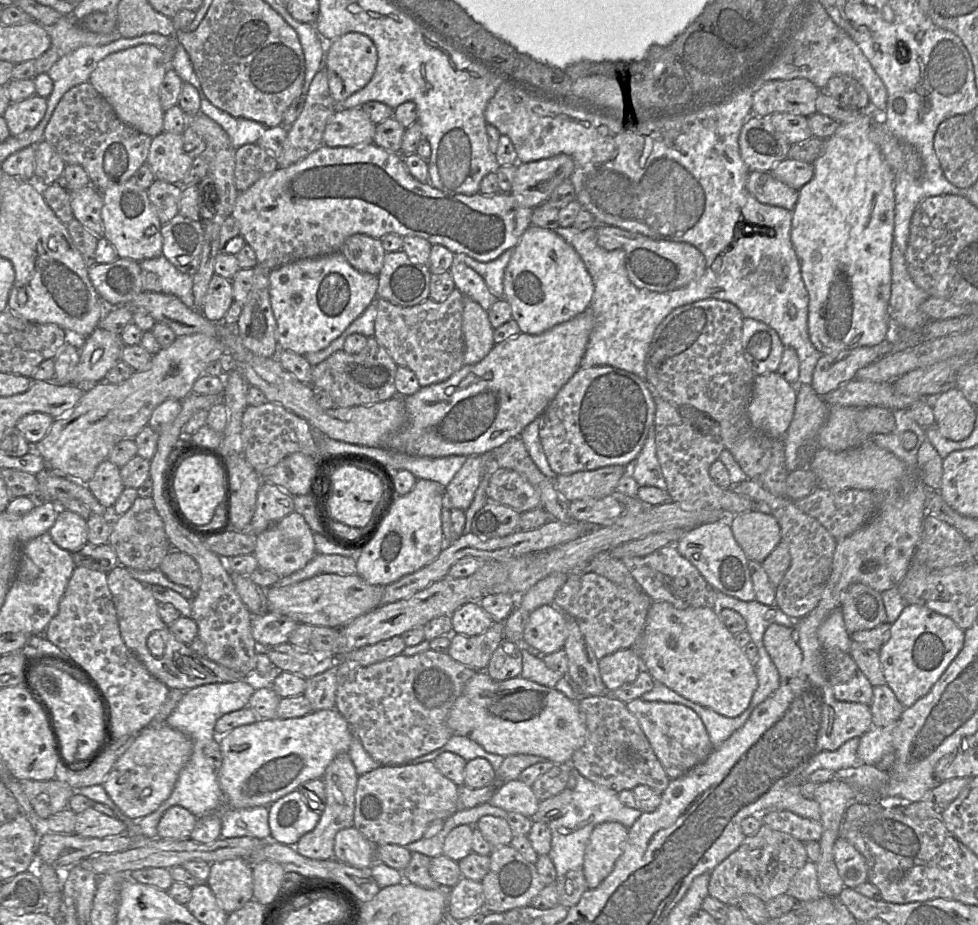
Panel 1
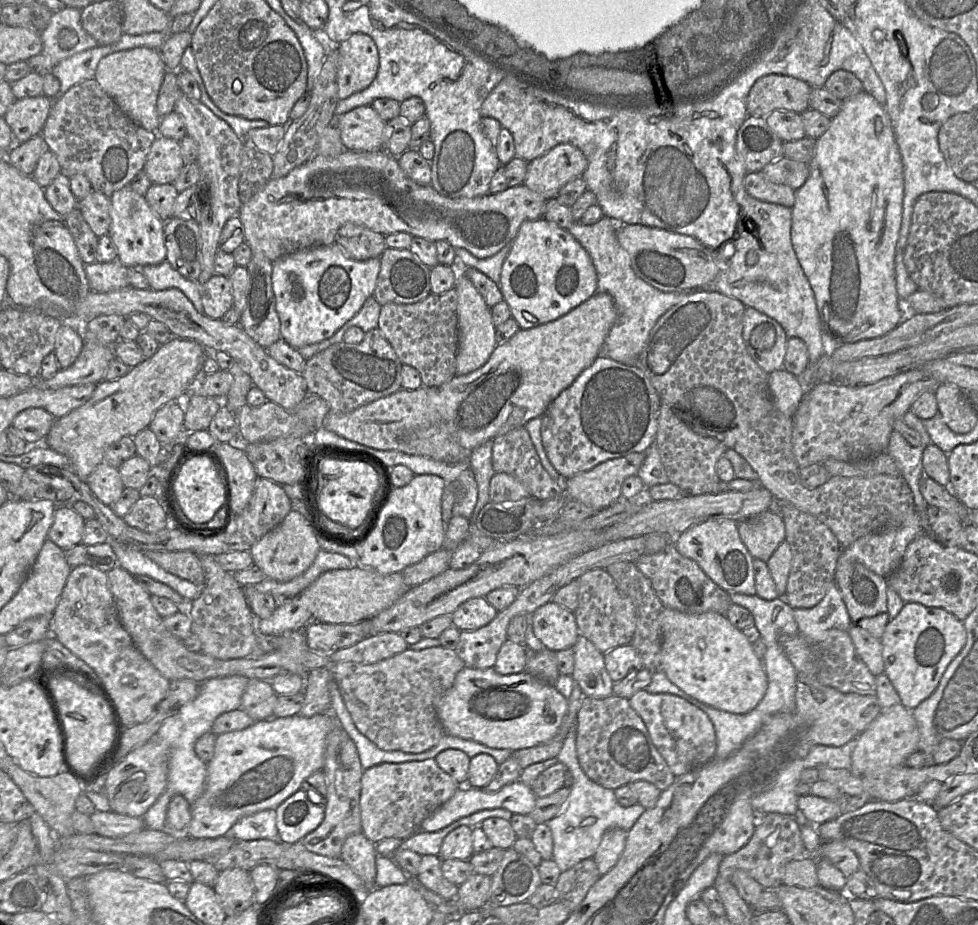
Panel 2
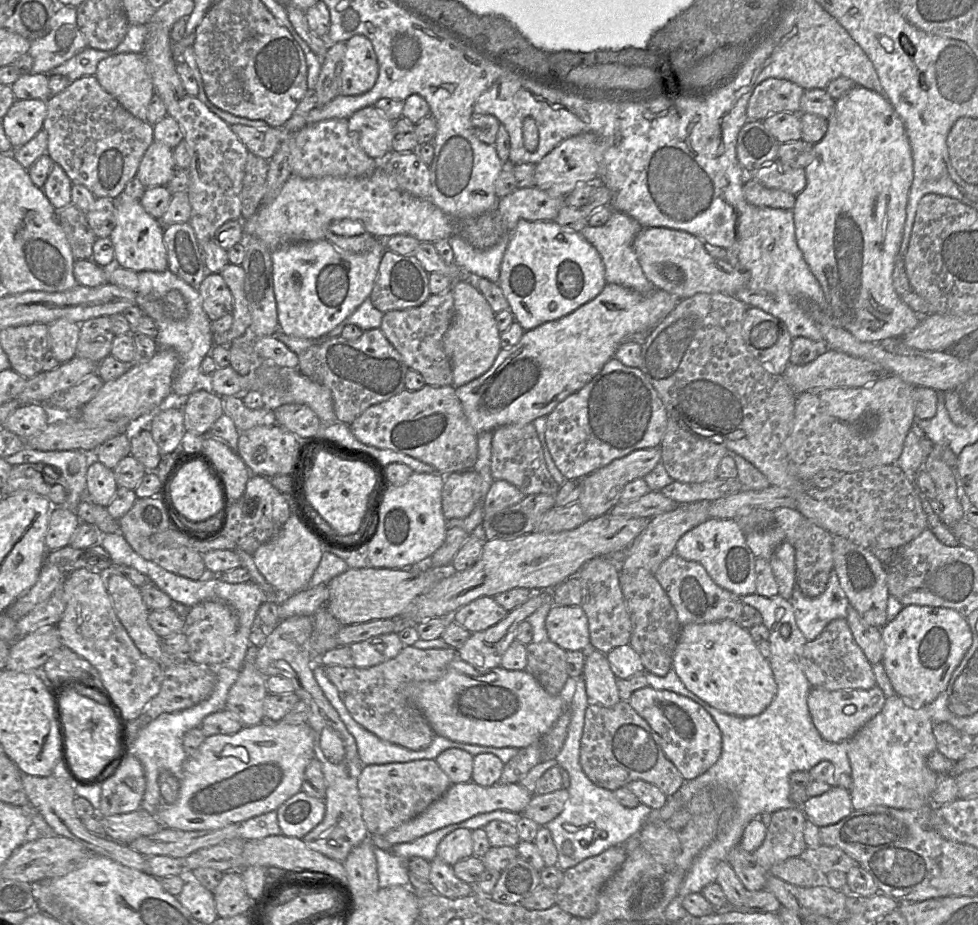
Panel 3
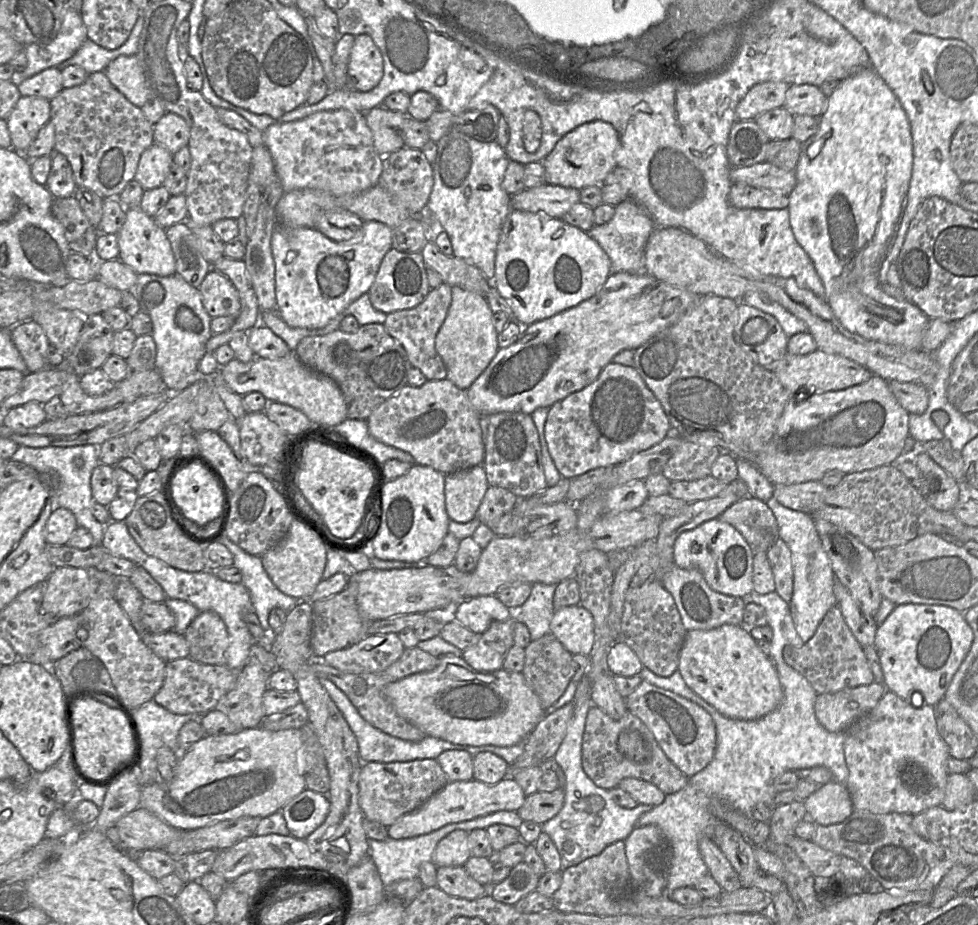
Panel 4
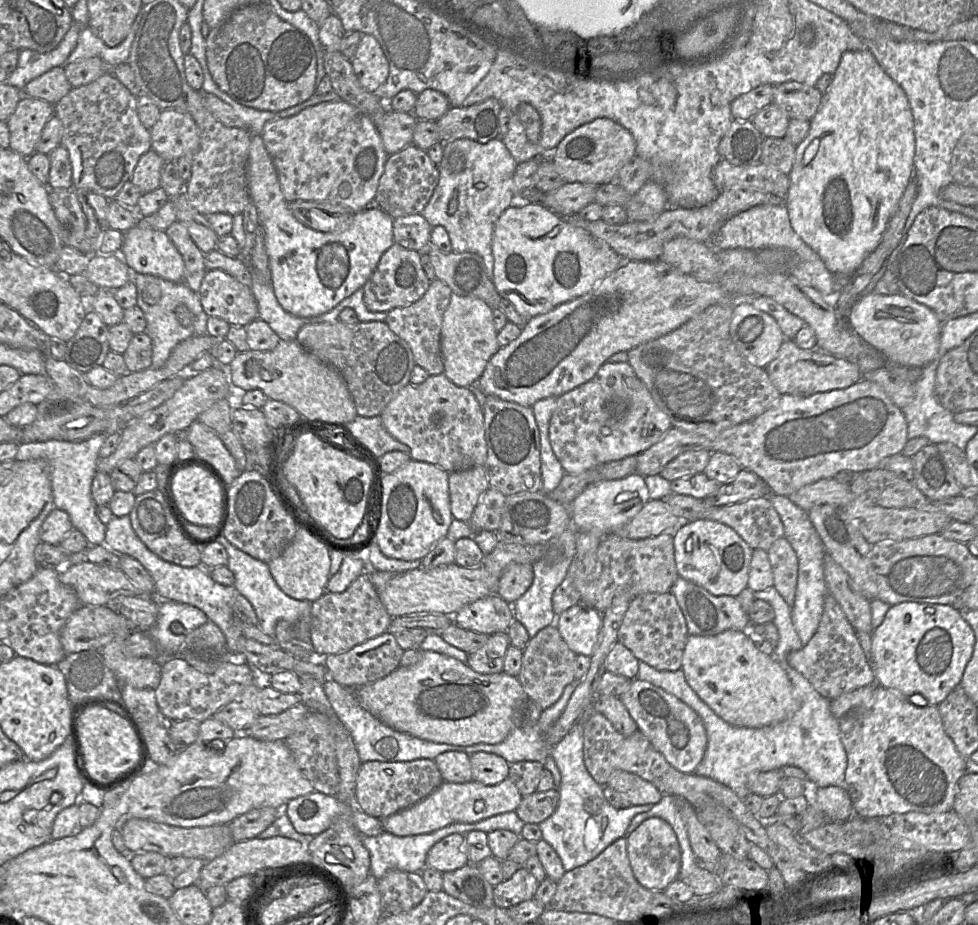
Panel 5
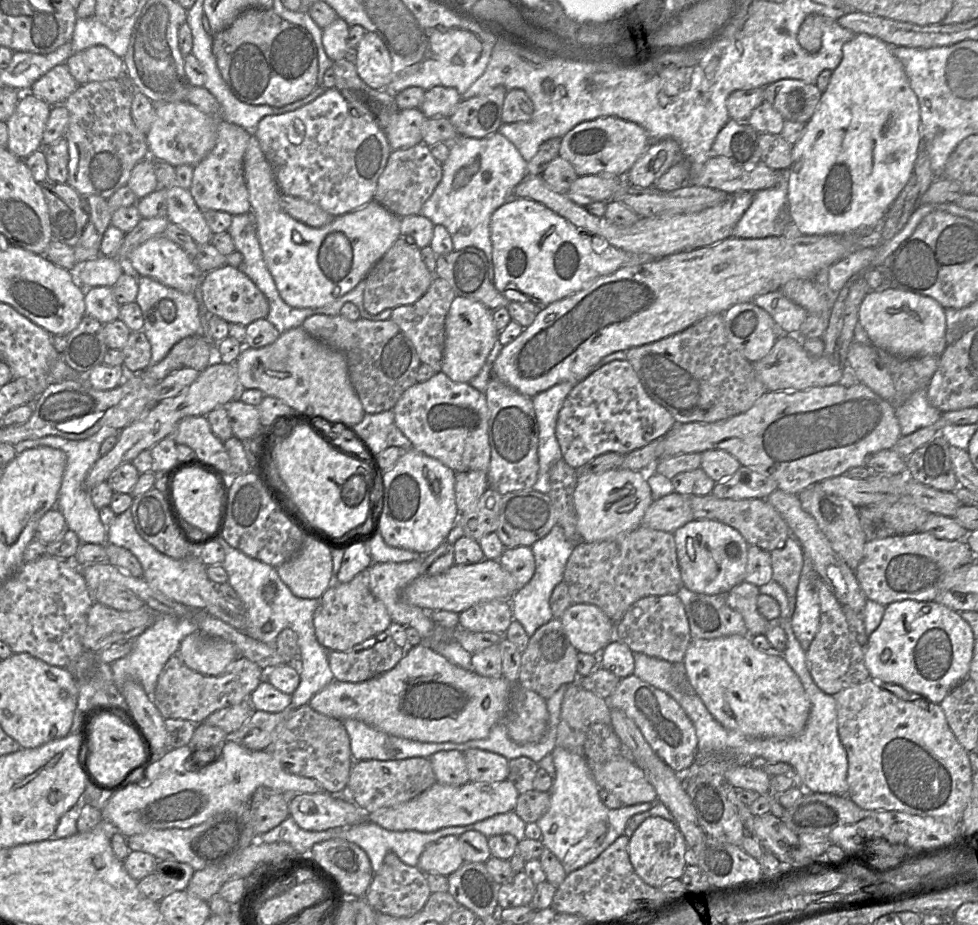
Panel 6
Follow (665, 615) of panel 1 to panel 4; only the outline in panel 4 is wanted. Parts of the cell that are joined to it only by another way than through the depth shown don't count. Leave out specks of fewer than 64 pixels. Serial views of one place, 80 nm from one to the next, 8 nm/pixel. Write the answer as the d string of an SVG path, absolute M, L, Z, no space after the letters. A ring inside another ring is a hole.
M723 624L710 630L687 631L677 670L697 695L729 718L756 720L777 709L783 700L783 689L774 663L758 648L749 629L742 625Z

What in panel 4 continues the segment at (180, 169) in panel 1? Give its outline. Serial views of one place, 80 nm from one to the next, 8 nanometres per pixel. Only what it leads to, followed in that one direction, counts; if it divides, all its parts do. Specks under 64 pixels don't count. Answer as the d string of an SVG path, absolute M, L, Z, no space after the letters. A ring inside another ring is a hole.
M153 144L141 155L134 180L144 190L159 188L163 186L173 164L173 154L163 146Z

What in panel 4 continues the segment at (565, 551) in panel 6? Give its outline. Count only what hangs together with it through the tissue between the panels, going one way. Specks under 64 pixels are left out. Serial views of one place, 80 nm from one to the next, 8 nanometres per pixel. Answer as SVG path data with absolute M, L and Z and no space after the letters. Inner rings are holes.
M532 584L527 601L517 610L513 610L517 620L528 627L532 641L550 633L550 623L556 610L553 604L556 586Z

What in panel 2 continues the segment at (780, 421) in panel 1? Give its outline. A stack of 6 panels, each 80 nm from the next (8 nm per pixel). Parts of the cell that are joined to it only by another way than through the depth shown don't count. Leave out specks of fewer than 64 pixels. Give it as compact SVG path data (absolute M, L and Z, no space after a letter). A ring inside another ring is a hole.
M783 368L778 369L769 373L768 385L775 407L793 417L803 397L803 387L797 376Z

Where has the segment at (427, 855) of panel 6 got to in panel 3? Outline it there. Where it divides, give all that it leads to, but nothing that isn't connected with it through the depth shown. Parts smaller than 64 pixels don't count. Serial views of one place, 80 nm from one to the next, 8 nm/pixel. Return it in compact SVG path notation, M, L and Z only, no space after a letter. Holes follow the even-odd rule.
M466 828L456 829L447 834L437 848L437 857L450 866L472 855L472 831Z

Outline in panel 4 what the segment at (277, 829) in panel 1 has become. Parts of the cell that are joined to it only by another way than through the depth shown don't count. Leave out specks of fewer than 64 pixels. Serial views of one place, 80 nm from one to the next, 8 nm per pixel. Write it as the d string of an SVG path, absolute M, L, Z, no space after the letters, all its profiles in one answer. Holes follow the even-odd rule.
M303 790L280 810L291 836L306 839L326 819L330 810L327 795Z

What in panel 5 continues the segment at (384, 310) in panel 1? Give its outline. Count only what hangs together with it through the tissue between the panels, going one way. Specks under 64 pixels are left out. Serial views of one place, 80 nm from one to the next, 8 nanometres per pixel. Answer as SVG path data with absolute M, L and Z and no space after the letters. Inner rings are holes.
M442 281L430 282L428 290L415 303L390 310L386 324L390 330L409 345L416 365L425 369L430 376L443 374L444 364L440 350L443 315L450 303L452 290Z

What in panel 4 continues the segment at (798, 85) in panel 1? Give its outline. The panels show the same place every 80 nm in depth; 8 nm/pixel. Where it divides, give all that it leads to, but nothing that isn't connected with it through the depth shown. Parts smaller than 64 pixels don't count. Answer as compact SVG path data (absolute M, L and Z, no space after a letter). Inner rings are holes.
M767 81L753 86L736 107L737 120L755 120L761 114L784 107L789 84Z

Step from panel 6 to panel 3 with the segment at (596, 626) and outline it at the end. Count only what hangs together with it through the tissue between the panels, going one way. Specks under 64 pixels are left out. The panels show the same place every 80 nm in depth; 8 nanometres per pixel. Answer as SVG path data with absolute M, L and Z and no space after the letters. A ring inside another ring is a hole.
M553 605L546 617L548 640L566 651L589 650L590 635L588 619L579 606Z

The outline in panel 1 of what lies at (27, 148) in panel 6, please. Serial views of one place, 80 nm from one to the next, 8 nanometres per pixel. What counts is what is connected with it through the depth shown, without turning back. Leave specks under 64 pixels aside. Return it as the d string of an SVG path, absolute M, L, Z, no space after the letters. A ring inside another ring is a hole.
M35 95L9 104L4 114L12 136L34 129L43 119L47 110L47 98Z

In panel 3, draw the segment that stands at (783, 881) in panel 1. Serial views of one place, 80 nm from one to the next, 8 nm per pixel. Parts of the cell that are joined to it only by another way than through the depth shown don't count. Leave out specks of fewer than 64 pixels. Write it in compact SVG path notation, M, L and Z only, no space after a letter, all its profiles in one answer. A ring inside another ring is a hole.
M800 806L771 813L763 843L752 852L757 863L769 873L773 864L799 857L807 848L803 827L806 816Z

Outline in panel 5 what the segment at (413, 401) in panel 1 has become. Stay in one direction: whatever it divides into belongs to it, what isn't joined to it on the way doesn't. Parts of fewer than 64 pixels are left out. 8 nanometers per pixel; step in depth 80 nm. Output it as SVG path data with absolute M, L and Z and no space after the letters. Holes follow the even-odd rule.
M623 260L623 264L600 280L586 294L562 303L549 312L528 319L521 334L490 358L476 381L486 395L532 405L543 398L559 397L589 381L598 369L615 353L629 351L645 342L665 335L714 304L734 304L738 298L730 296L717 282L706 282L661 261Z

